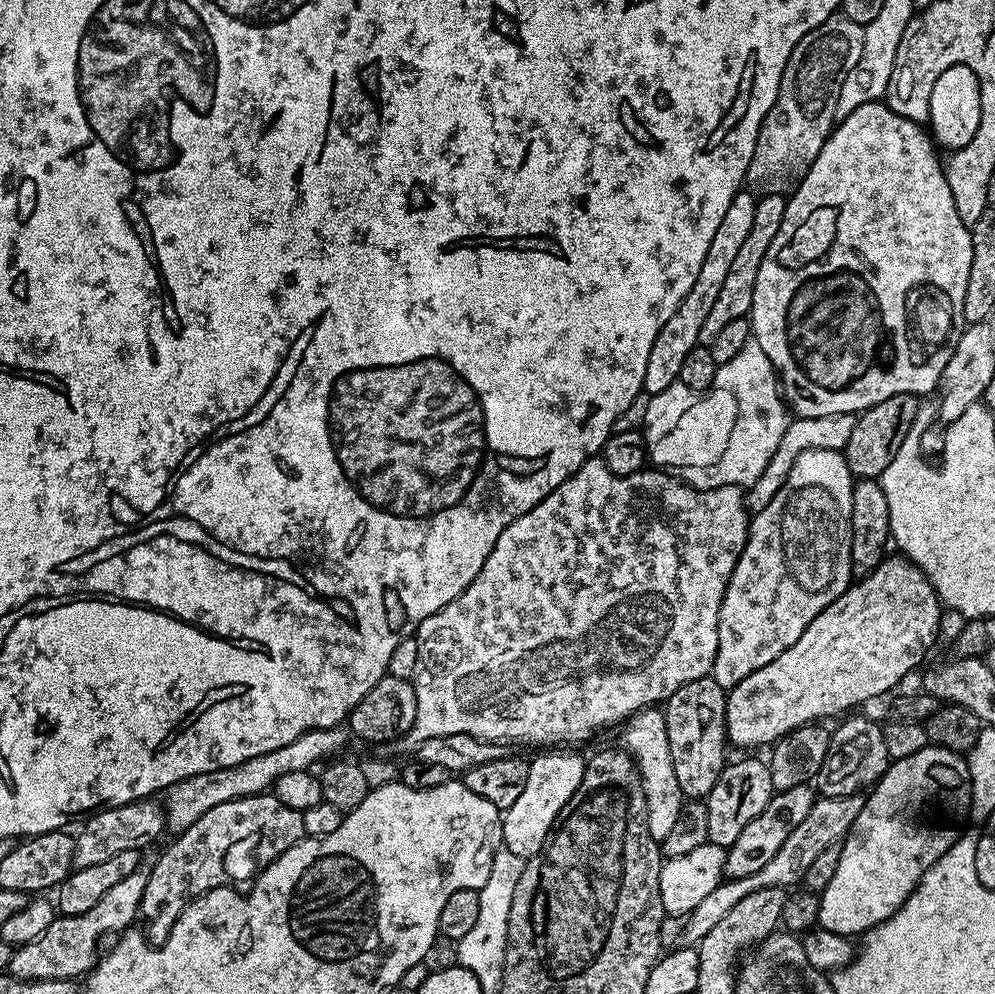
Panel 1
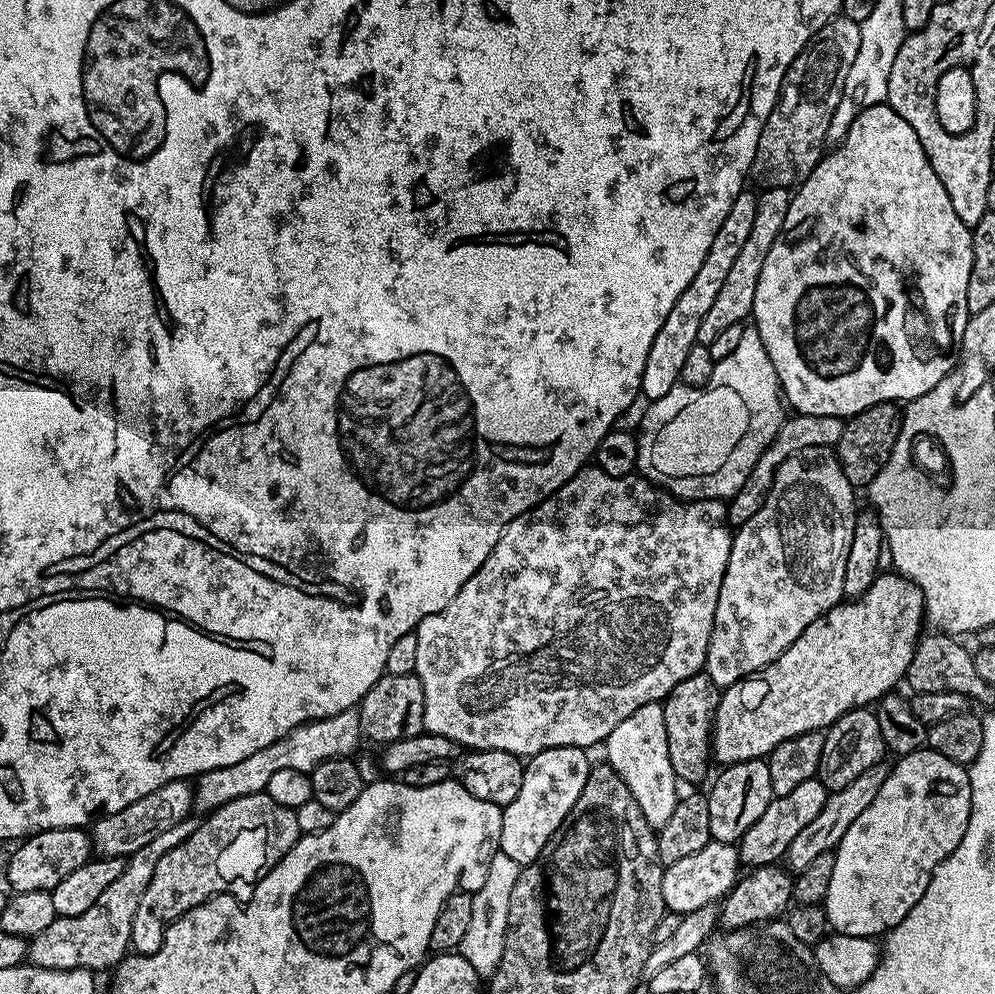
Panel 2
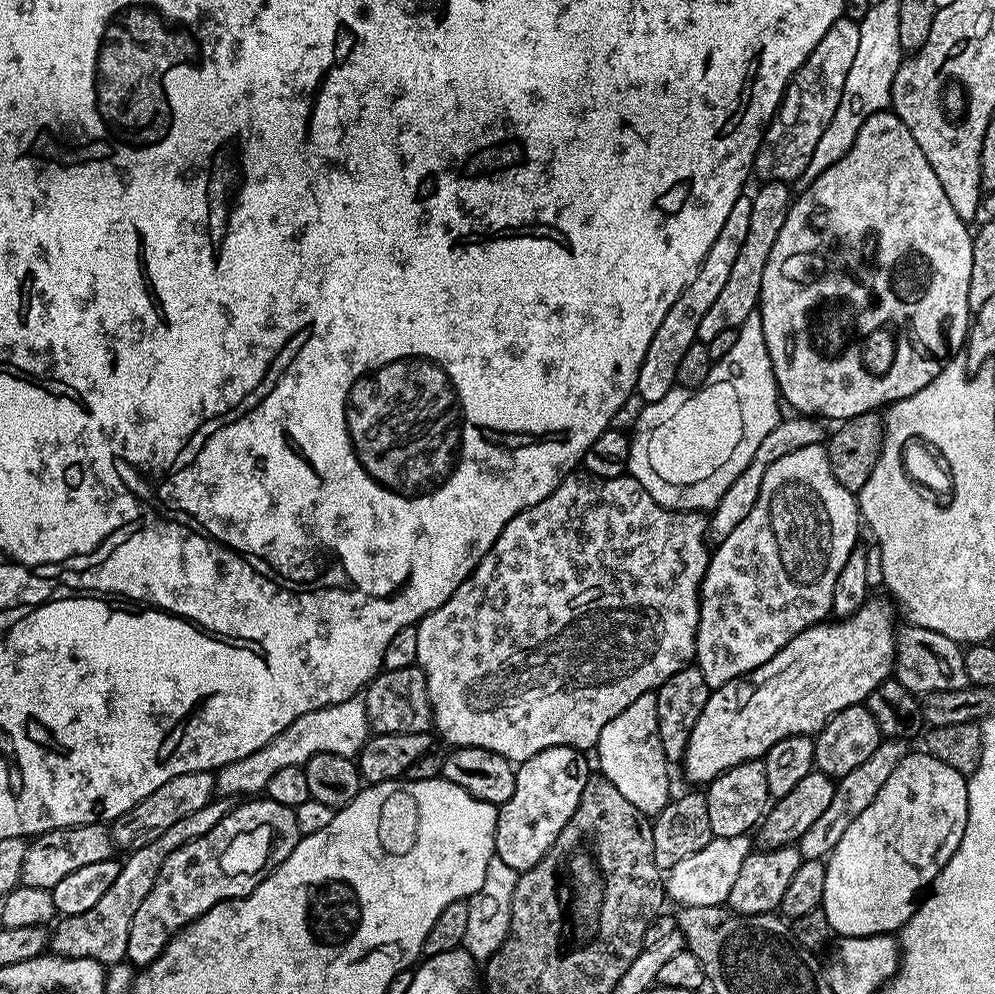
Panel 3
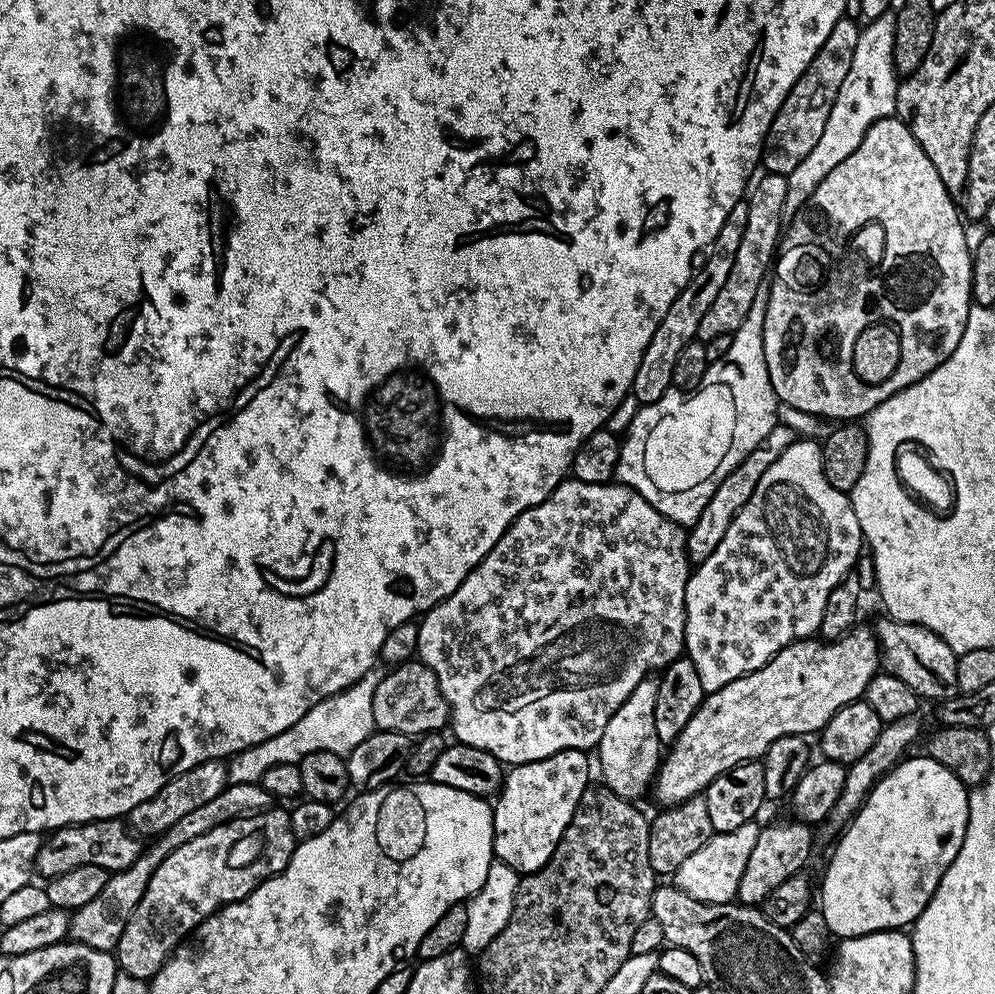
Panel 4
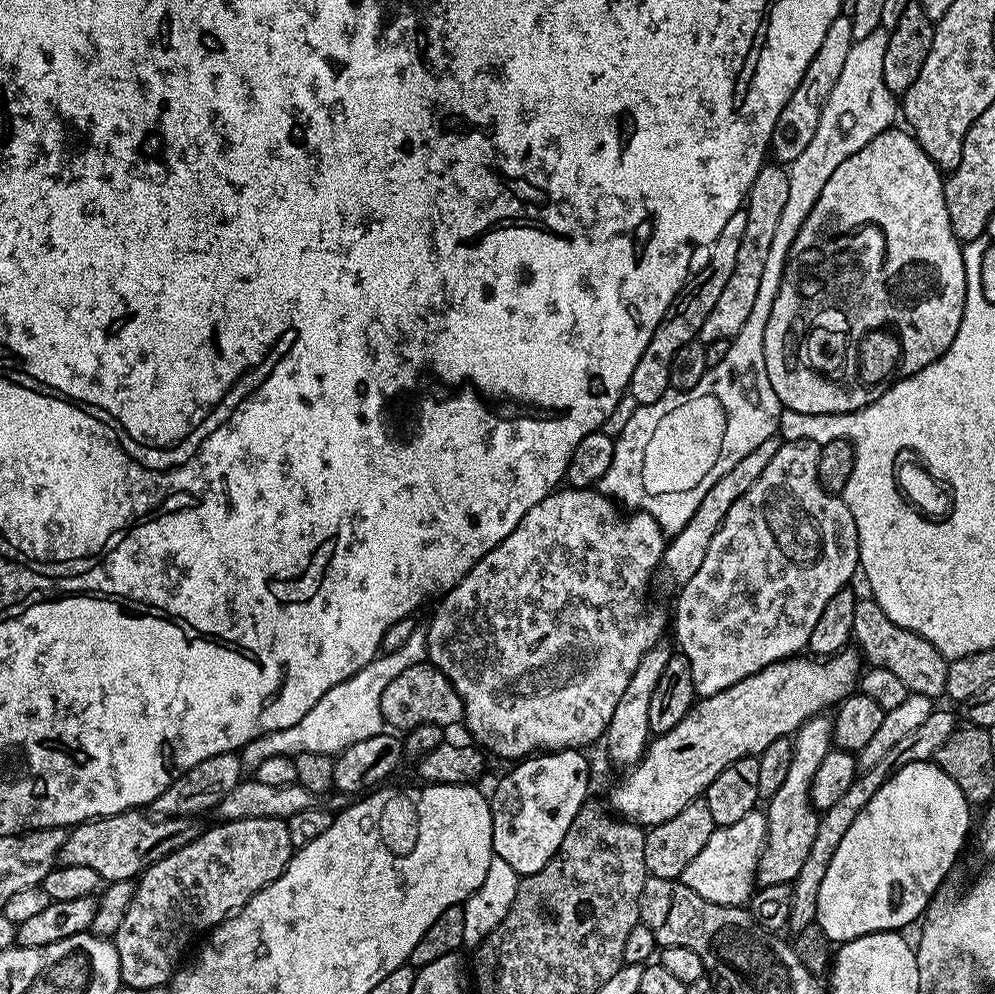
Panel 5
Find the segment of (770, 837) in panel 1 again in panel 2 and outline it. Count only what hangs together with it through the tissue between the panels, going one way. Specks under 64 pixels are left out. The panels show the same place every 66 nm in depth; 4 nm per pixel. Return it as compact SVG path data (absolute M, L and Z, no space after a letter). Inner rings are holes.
M818 778L800 783L795 790L790 790L790 794L773 796L770 806L762 813L762 818L742 834L738 842L741 865L749 869L763 868L775 865L783 861L788 854L790 842L794 842L794 837L802 831L809 822L814 822L818 814L822 811L822 806L826 806L826 798L830 789Z

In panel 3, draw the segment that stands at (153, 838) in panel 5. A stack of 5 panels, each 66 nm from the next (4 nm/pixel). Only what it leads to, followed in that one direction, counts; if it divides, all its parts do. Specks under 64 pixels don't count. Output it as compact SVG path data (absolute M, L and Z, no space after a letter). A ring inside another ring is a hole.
M103 823L79 824L69 828L55 828L41 832L25 847L20 884L51 890L68 874L94 862L113 859L114 845L111 831Z

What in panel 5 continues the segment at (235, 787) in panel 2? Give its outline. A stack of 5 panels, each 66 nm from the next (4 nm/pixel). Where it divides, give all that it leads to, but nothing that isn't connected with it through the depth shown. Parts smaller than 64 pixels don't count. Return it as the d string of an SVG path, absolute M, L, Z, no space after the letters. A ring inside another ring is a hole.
M416 627L414 634L398 650L377 654L372 661L358 674L346 678L346 682L338 682L312 707L303 718L298 718L294 726L286 726L286 730L278 730L270 734L262 734L254 738L246 747L241 748L238 755L240 767L244 770L254 770L266 762L266 758L275 756L297 756L303 752L327 752L339 754L346 746L354 746L354 742L363 742L366 738L374 738L385 727L382 718L382 694L386 686L415 664L425 663L428 655L428 633L423 627Z

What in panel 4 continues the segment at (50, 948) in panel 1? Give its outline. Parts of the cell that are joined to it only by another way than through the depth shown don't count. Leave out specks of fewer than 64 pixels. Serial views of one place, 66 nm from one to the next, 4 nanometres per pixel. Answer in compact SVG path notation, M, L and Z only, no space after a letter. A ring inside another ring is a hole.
M250 782L228 783L222 790L222 794L217 794L211 802L205 802L203 806L198 806L198 810L193 810L170 826L161 836L155 837L152 844L141 851L140 857L130 866L121 872L114 872L109 875L108 881L102 890L90 902L87 902L80 909L71 913L68 936L77 944L85 944L94 950L112 952L118 946L118 938L122 938L122 930L126 930L126 922L130 922L130 914L134 914L134 906L142 902L142 894L146 894L146 886L150 886L150 878L158 866L178 846L186 846L186 842L214 830L214 826L222 826L226 822L234 822L238 818L246 818L254 814L262 814L273 807L274 798L263 786L251 784Z

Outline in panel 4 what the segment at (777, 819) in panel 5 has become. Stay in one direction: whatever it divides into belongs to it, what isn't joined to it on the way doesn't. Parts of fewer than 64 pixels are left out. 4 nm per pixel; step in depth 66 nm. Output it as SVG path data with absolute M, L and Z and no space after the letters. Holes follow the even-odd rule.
M795 818L780 820L777 824L767 825L765 823L758 834L758 842L754 846L753 852L750 853L750 859L746 862L746 870L742 870L742 882L738 884L736 900L749 906L763 905L764 899L771 896L774 890L778 890L778 886L782 886L782 882L786 882L786 878L801 871L805 867L804 863L807 862L808 855L812 852L812 832L813 829L809 825Z

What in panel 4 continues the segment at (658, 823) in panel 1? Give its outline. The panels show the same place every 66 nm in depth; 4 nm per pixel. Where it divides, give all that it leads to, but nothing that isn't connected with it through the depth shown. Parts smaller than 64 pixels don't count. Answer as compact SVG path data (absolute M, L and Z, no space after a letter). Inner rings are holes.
M655 675L642 678L642 682L634 686L634 694L614 710L610 722L606 722L606 730L602 730L598 745L600 772L604 775L602 784L623 800L639 801L639 796L653 787L656 773L660 771L662 745L658 730L654 730L654 702L658 702L659 685Z

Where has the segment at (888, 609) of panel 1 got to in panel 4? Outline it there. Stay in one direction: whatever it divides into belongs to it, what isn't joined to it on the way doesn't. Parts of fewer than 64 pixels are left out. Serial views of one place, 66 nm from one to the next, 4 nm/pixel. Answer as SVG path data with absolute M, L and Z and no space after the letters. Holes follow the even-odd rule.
M857 626L850 629L845 636L838 637L837 640L809 638L807 640L796 640L793 644L787 644L779 654L770 658L770 662L766 662L766 666L762 666L758 670L754 670L726 686L722 686L722 690L707 693L704 701L698 706L694 718L690 718L690 722L686 722L686 730L682 730L682 734L678 734L678 738L667 749L660 766L660 771L656 773L654 793L656 792L657 798L661 800L661 805L671 806L673 804L680 804L692 796L701 795L704 789L708 787L708 784L714 782L714 778L718 778L726 770L730 770L746 760L760 760L767 748L774 742L778 742L778 738L783 736L804 736L809 734L808 732L813 732L813 734L819 733L830 722L833 714L838 710L842 710L842 706L846 706L850 702L863 697L866 686L870 686L870 678L874 678L877 672L881 671L881 668L880 643L876 640L875 631L871 627L863 628L863 626Z

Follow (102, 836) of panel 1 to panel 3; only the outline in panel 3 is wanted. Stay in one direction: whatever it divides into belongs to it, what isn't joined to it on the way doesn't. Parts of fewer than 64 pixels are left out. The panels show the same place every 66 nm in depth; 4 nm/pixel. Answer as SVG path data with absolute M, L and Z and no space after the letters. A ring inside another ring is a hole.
M191 772L190 774L178 774L178 778L170 778L150 798L142 798L138 806L126 810L118 819L111 821L110 831L113 845L117 849L131 850L147 846L154 842L154 838L159 838L169 826L174 826L174 822L179 822L181 818L186 818L189 814L195 814L202 806L206 806L214 799L216 792L216 777L212 772Z

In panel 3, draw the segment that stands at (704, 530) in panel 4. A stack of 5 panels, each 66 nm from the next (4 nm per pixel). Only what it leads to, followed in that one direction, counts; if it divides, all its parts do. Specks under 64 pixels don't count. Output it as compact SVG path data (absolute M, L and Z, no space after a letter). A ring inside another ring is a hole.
M794 414L788 420L781 420L778 426L774 426L774 430L770 430L770 434L766 434L766 439L762 441L762 446L758 446L754 458L750 458L750 466L746 466L746 470L742 470L742 474L738 474L738 478L734 478L734 482L730 482L730 490L726 490L726 494L722 494L716 507L711 509L710 536L713 541L719 542L726 539L730 530L734 530L734 526L738 526L738 522L742 522L742 518L746 518L746 514L750 514L750 510L754 510L754 502L758 502L758 494L766 470L770 470L770 466L774 466L774 462L778 462L778 458L782 458L782 454L802 450L802 446L825 443L826 430L824 432L824 428L820 424L823 423L819 419L807 414Z

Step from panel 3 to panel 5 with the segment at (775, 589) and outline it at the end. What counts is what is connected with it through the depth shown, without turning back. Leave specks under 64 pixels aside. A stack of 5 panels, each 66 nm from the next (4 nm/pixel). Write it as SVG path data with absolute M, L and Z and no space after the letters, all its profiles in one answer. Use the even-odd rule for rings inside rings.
M790 440L781 443L780 448L766 462L766 470L758 474L758 482L730 506L722 526L710 538L710 546L706 550L706 558L702 558L702 566L698 566L698 574L690 578L680 589L680 597L676 600L676 616L674 612L674 628L676 624L676 640L680 643L679 651L690 662L690 674L694 678L694 690L697 697L703 698L713 696L730 686L734 682L742 682L742 678L750 678L758 674L766 666L770 666L779 660L789 659L797 654L803 653L808 647L808 639L814 631L814 625L818 618L822 618L822 610L826 610L826 602L838 594L849 583L852 575L857 575L860 562L860 547L858 546L858 530L850 510L845 506L839 495L832 495L823 489L818 478L818 458L821 445L812 440Z

